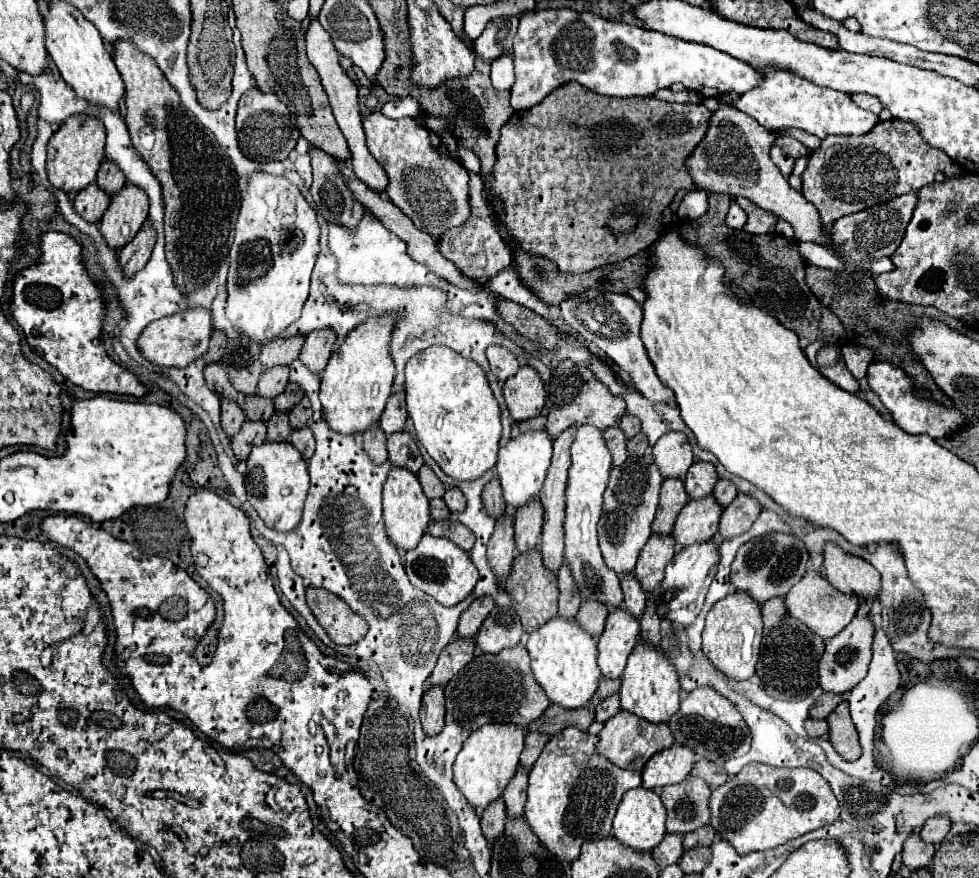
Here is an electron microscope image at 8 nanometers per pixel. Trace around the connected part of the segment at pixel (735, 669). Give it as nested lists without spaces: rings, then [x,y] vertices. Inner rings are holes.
[[[734,591],[720,599],[706,615],[706,627],[702,631],[702,651],[716,669],[720,669],[730,681],[740,683],[754,675],[762,641],[762,617],[760,605],[748,599],[746,593]]]

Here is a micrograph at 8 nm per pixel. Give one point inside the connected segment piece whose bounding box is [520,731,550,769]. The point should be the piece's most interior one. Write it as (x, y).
(535, 742)

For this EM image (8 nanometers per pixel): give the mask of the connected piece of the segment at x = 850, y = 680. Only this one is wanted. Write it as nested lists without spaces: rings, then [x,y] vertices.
[[[854,617],[852,623],[842,631],[838,633],[834,639],[830,639],[826,643],[826,649],[824,649],[824,655],[818,663],[818,685],[822,687],[822,691],[832,691],[832,693],[848,693],[852,691],[868,673],[868,663],[870,663],[870,657],[872,657],[872,635],[874,635],[874,627],[870,623],[868,617],[864,619],[858,619]]]

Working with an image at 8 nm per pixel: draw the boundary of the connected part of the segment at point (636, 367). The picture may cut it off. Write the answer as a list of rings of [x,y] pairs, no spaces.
[[[596,289],[584,291],[584,295],[572,297],[562,301],[560,305],[564,321],[586,339],[592,347],[598,347],[606,357],[610,357],[622,371],[632,377],[634,387],[644,393],[650,401],[664,401],[674,403],[674,393],[666,389],[654,373],[654,365],[650,363],[644,343],[640,339],[640,325],[642,325],[642,307],[628,295],[618,293],[602,293]]]

